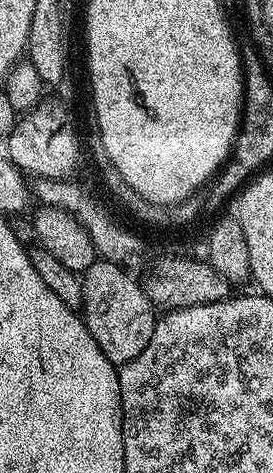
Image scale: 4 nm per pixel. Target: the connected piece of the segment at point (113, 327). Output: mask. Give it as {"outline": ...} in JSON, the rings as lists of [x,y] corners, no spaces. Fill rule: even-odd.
{"outline":[[[103,259],[94,262],[82,275],[84,326],[88,328],[90,335],[94,335],[106,359],[110,359],[117,367],[142,355],[146,343],[150,343],[150,335],[154,335],[154,327],[158,320],[157,306],[153,305],[145,286],[139,285],[131,275],[133,274],[123,265]]]}

